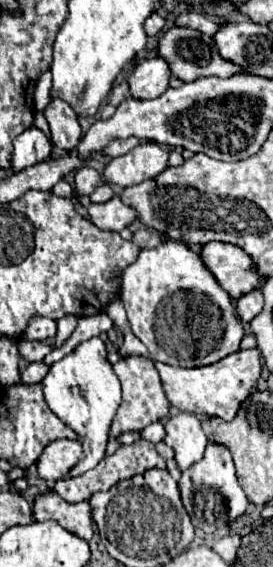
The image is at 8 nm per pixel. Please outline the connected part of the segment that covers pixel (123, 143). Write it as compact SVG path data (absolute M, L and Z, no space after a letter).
M128 137L128 139L116 139L116 141L112 141L112 143L110 143L106 149L102 149L100 153L102 153L102 155L110 155L110 157L120 157L120 155L128 153L130 149L134 149L138 143L140 143L140 141L138 141L136 137Z

